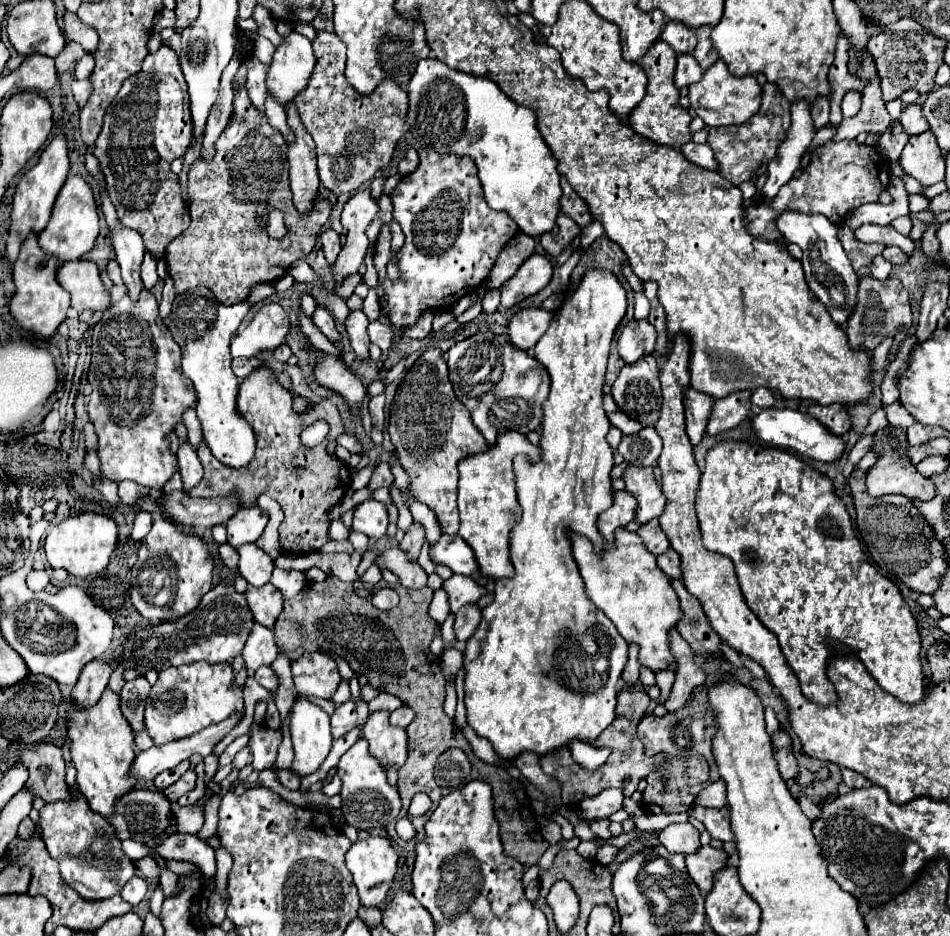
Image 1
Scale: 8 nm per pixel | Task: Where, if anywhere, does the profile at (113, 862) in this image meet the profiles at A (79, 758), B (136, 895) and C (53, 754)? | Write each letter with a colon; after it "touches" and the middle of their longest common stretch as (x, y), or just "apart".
A: touches (91, 808)
B: touches (125, 883)
C: touches (60, 800)

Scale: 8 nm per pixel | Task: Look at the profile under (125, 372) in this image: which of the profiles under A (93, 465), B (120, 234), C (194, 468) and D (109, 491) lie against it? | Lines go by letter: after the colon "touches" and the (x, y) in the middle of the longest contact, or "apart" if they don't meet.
A: touches (100, 463)
B: touches (138, 294)
C: touches (178, 463)
D: touches (110, 480)

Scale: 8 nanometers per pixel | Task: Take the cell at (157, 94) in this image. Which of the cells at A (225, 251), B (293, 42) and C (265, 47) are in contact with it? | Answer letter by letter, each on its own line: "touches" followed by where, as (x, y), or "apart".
A: touches (180, 232)
B: apart
C: apart

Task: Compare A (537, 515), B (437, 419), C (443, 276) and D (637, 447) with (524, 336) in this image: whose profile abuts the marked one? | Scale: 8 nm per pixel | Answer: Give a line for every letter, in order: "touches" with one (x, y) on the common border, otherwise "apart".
A: touches (544, 332)
B: apart
C: apart
D: apart

